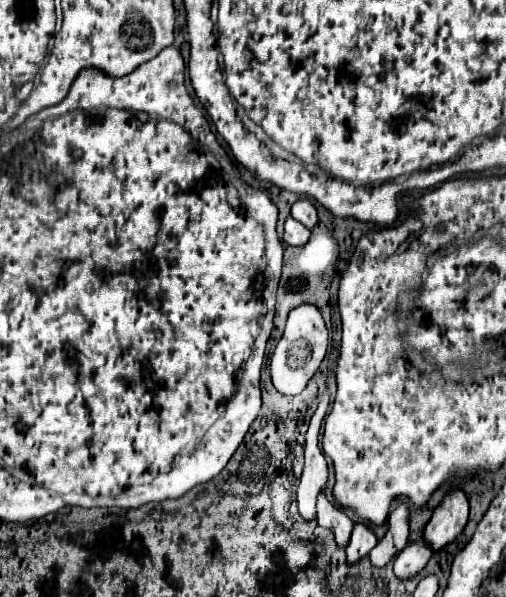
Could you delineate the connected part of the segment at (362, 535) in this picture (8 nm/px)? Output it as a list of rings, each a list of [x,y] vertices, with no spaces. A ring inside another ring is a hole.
[[[356,524],[352,530],[350,544],[346,548],[348,564],[354,564],[354,562],[366,558],[370,554],[370,550],[376,546],[376,542],[378,542],[378,538],[374,536],[374,532],[370,528],[366,528],[364,524]]]

